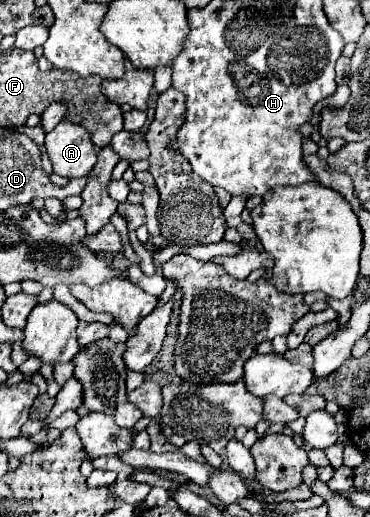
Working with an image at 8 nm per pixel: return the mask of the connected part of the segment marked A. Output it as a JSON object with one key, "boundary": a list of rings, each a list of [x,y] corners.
{"boundary":[[[63,119],[45,137],[45,149],[53,165],[53,173],[61,177],[85,177],[95,167],[97,149],[91,143],[87,129]]]}

